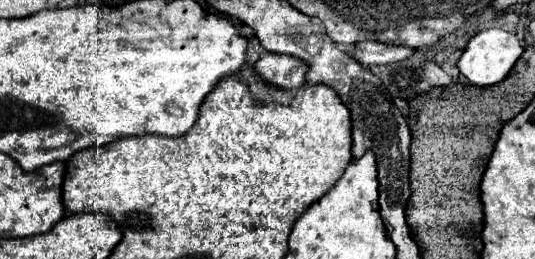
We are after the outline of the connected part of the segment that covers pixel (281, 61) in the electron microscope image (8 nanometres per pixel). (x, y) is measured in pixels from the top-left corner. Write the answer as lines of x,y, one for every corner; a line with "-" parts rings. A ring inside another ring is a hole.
266,53
254,63
254,69
260,77
264,77
264,81
280,89
296,89
304,85
308,73
308,65
302,59
276,53

